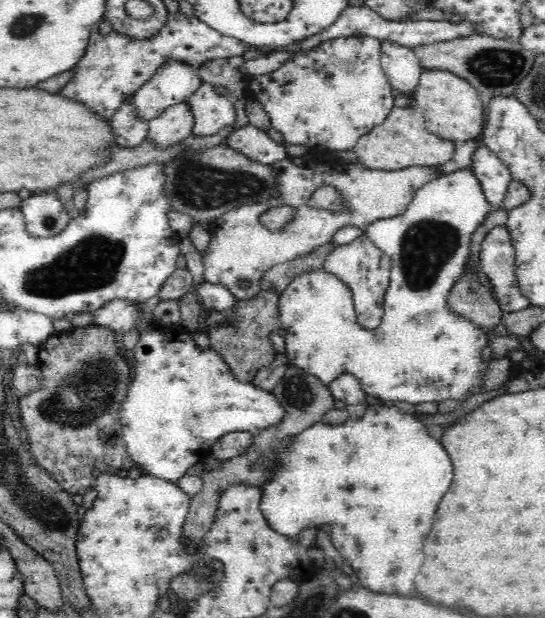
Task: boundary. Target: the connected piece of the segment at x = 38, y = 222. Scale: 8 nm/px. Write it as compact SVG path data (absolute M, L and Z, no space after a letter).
M54 191L33 192L28 198L22 199L20 209L24 214L26 231L34 237L54 236L62 232L71 219L64 203L58 199L58 193Z

